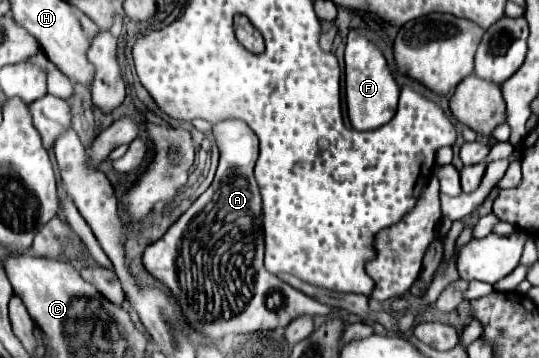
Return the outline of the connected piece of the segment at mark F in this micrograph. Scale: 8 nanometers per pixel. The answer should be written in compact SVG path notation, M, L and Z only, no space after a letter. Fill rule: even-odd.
M350 30L344 52L345 96L348 120L358 131L375 130L390 121L398 106L400 88L389 70L382 52L362 33Z

